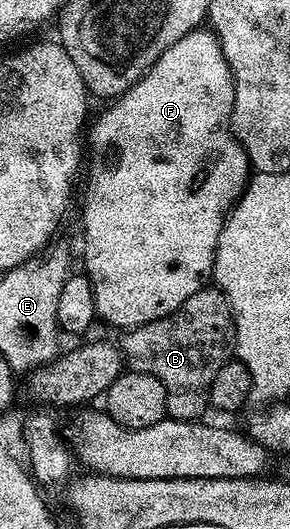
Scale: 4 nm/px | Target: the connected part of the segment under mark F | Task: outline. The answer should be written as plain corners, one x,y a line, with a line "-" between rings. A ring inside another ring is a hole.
199,28
193,30
188,36
176,40
176,44
172,44
172,48
168,48
168,52
164,52
160,55
156,60
154,67
151,68
149,72
136,83
136,85
132,88
128,88
123,94
119,94
118,97
113,99
113,101
107,106
110,107
108,107
107,110
95,120
94,127
92,127
92,122
92,125
88,130
88,166
90,162
90,171
86,174
86,199
82,202
82,230
86,233
86,267
84,267
84,273
86,277
89,278
92,288
94,289
94,299
96,300
96,308
98,309
97,317
101,319
101,321
103,318
103,320
110,326
119,326
119,331
125,332
132,328
136,328
140,324
148,324
152,320
160,320
164,316
176,312
182,307
184,300
188,300
196,291
203,289
203,287
211,281
214,272
214,261
216,260
216,248
218,247
218,241
220,240
222,226
226,223
227,217
234,203
242,197
242,191
246,188
248,175
251,173
252,167
249,158
246,157
245,148
234,136
231,127
227,125
231,114
234,113
234,78
230,75
230,66
226,62
226,53
222,51
222,45
218,42
218,35
211,32
209,29

